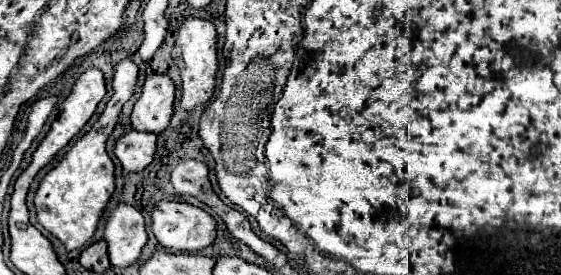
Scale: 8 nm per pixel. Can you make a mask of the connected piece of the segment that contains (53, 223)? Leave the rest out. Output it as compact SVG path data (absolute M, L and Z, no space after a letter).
M122 59L116 63L114 79L112 79L114 95L106 103L106 109L102 111L98 121L90 127L90 131L86 135L82 135L70 147L70 151L64 155L64 159L42 177L40 185L34 193L34 207L36 207L38 223L48 233L52 233L56 239L60 239L60 243L66 247L66 251L82 249L90 243L90 239L96 231L98 219L100 219L110 195L114 193L114 163L106 153L106 139L116 125L122 105L134 93L136 79L138 79L138 67L130 59Z

